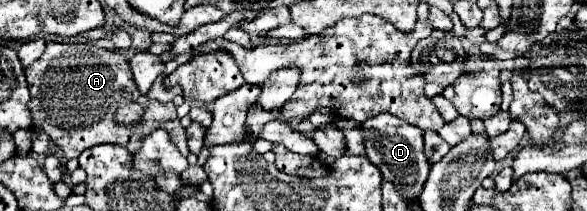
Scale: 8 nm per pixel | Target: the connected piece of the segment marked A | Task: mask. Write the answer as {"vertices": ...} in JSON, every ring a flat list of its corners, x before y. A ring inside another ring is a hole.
{"vertices":[[47,43,43,57,35,61,31,69,25,69,25,75,31,91,29,109,33,127,43,127,43,131,59,145,59,149,69,159,79,157,85,149,103,143,115,143,129,149,129,153,139,153,143,137,147,137,155,129,165,129,181,155,189,155,185,129,179,123,175,105,151,105,157,101,151,101,147,95,139,93,129,61,121,53,97,49,89,43],[123,97,131,97,147,107,143,125,135,125,135,129,123,129,115,125,115,105]]}

